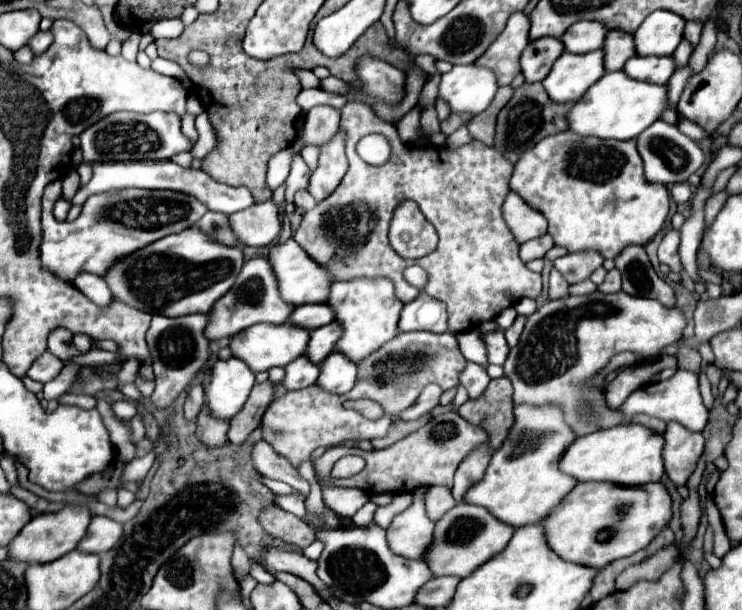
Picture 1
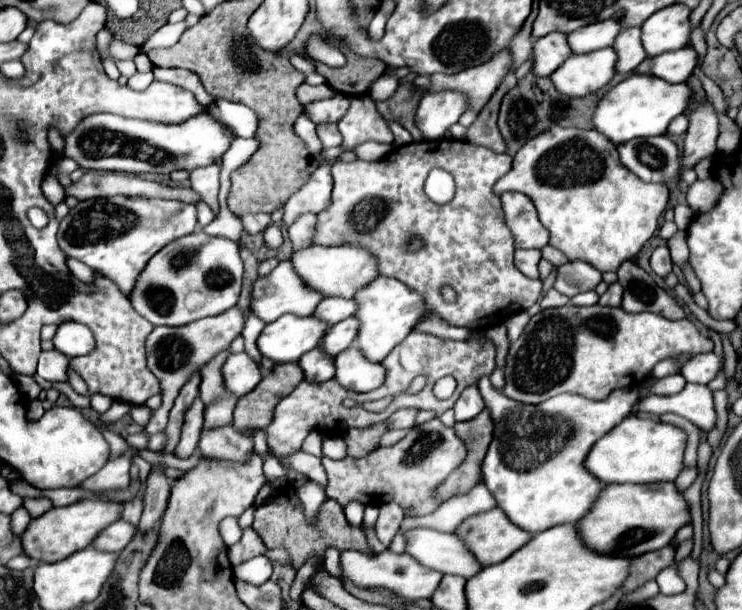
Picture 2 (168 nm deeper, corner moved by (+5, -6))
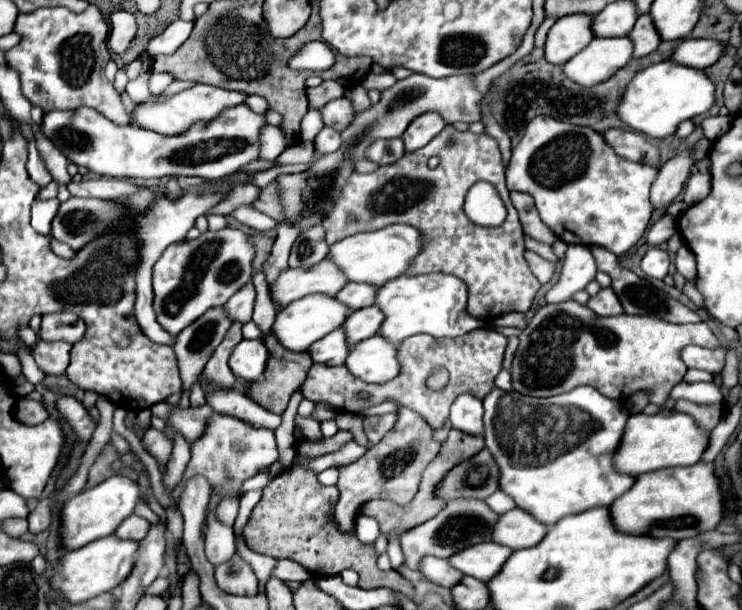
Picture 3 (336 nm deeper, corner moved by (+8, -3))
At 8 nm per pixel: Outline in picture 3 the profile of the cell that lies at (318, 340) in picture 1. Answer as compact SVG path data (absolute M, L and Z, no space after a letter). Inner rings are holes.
M378 305L364 307L360 311L352 311L344 323L348 343L356 345L368 337L374 337L378 333L382 321L384 321L384 313L380 311Z

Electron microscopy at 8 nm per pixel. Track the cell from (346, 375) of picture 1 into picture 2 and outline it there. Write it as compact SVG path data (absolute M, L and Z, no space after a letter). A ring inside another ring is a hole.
M351 346L343 350L335 358L335 380L343 384L343 388L351 388L353 392L369 392L383 384L385 368L381 364L369 362L363 354Z

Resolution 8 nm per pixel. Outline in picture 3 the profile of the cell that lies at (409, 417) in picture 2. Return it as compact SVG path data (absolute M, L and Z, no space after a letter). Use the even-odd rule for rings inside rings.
M386 413L386 415L374 415L374 417L364 417L364 431L368 435L368 441L374 445L378 443L396 423L396 413Z

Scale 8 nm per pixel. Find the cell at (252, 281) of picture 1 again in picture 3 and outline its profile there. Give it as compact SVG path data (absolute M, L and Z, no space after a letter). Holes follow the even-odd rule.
M326 257L310 269L286 269L280 273L272 285L272 297L280 301L280 305L288 305L310 293L336 295L346 283L348 279L344 277L342 269L330 257Z

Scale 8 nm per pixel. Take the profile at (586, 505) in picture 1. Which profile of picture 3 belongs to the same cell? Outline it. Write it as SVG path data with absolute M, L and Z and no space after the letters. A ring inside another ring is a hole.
M700 461L690 467L668 467L640 475L636 485L610 505L610 511L616 529L624 533L672 537L680 541L696 537L700 531L712 531L720 525L724 519L724 493L714 463Z

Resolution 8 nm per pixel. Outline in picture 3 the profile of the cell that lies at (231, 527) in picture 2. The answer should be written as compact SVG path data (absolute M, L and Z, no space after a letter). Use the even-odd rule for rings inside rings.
M228 495L220 505L218 505L218 519L224 523L224 525L234 525L234 519L236 519L236 513L238 513L238 503L240 503L240 497L238 495Z

